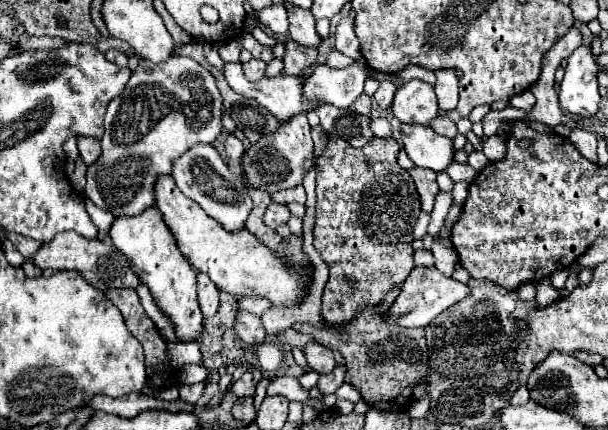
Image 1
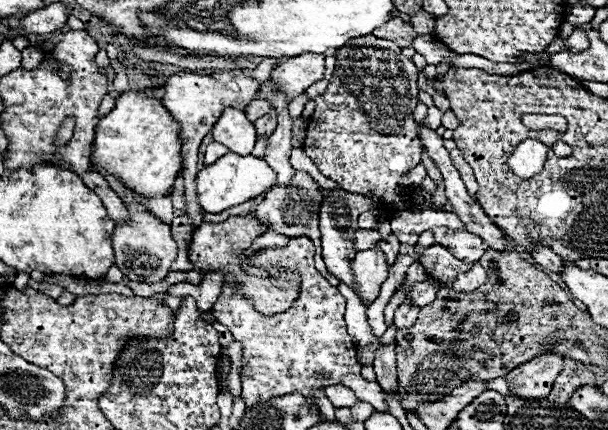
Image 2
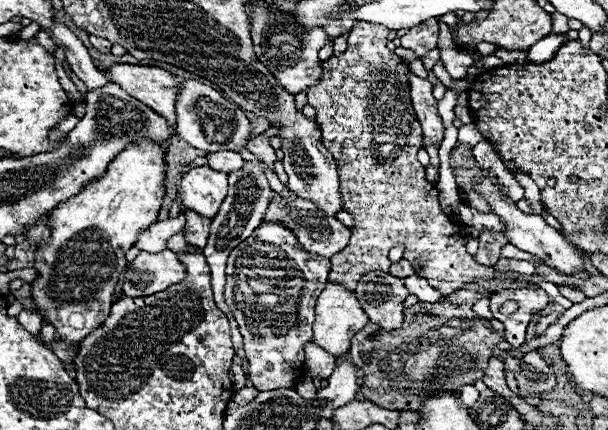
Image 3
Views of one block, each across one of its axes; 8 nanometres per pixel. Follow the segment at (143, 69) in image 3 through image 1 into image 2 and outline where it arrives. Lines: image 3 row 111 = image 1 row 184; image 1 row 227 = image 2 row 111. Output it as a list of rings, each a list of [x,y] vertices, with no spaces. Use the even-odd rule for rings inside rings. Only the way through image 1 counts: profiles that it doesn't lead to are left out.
[[[230,70],[230,72],[216,72],[216,74],[194,74],[194,72],[180,72],[172,74],[164,82],[164,98],[162,104],[174,116],[174,120],[180,124],[180,138],[182,138],[182,176],[184,176],[184,198],[186,198],[186,216],[192,220],[192,228],[200,226],[202,220],[202,208],[198,204],[196,196],[196,158],[198,158],[198,148],[202,144],[202,138],[210,132],[218,116],[222,114],[224,108],[232,106],[238,110],[246,110],[246,104],[250,100],[258,98],[258,82],[250,76],[246,76],[242,70]]]

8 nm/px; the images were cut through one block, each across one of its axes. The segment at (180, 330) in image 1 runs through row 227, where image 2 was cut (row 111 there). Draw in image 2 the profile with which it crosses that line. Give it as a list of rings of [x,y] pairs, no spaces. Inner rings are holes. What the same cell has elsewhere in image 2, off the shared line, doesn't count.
[[[130,90],[116,100],[116,108],[108,116],[100,118],[90,160],[140,196],[166,196],[182,168],[180,126],[168,116],[160,100]]]

